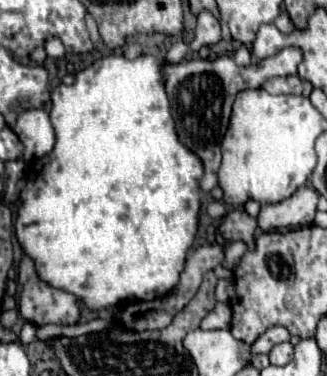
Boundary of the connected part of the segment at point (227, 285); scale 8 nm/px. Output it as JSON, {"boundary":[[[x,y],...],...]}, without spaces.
{"boundary":[[[219,280],[215,296],[221,302],[229,302],[235,296],[235,284],[233,284],[233,280]]]}

